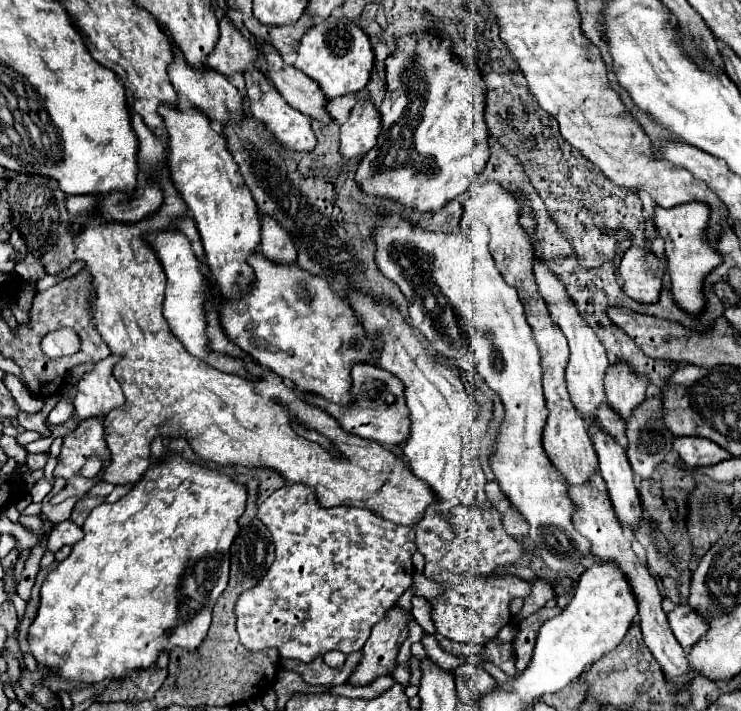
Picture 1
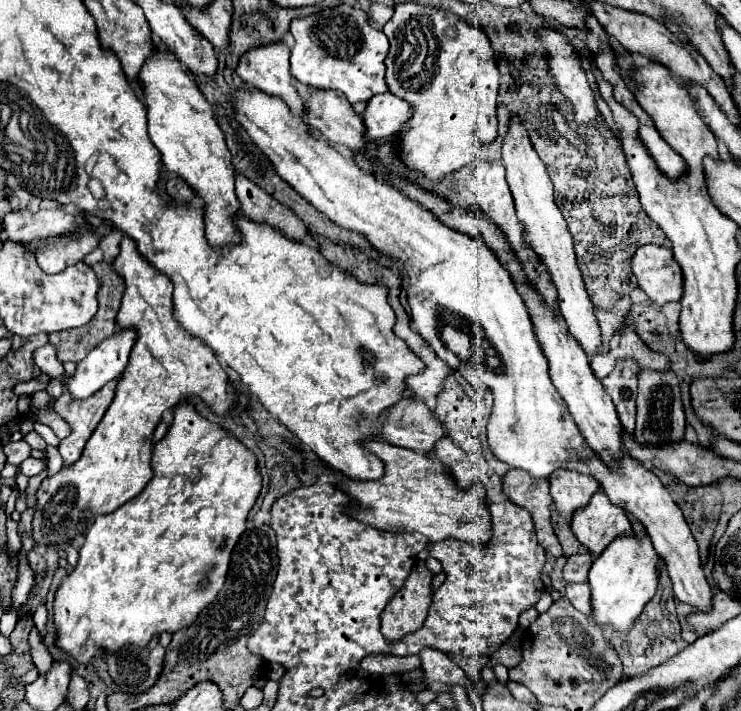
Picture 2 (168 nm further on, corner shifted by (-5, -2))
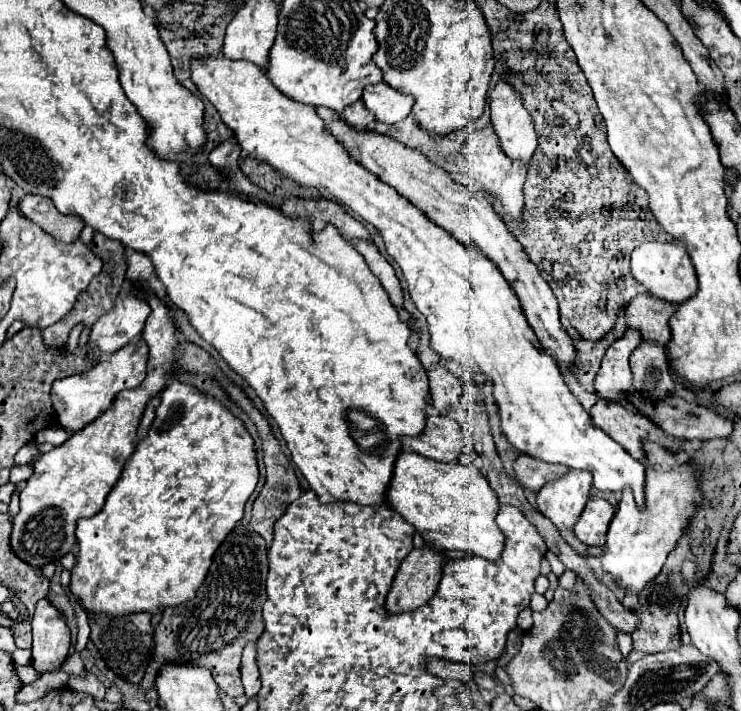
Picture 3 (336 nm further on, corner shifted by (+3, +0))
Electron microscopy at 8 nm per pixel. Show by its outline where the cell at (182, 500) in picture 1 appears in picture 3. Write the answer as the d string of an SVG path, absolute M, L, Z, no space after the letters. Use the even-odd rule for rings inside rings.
M171 380L165 386L165 390L161 392L161 404L155 410L155 420L149 426L147 436L135 446L135 452L125 462L121 478L117 480L117 484L109 492L103 508L95 516L83 518L83 520L77 522L79 554L77 554L77 566L71 572L71 592L75 596L79 596L81 604L87 610L107 610L107 614L133 614L135 610L147 610L147 612L155 614L163 606L177 606L179 602L185 602L187 598L193 598L195 590L203 584L203 578L207 576L207 570L211 566L211 558L213 558L215 550L219 548L223 538L243 518L245 502L253 494L257 478L259 478L259 470L257 470L257 454L255 454L253 438L245 430L243 422L237 416L233 416L219 400L215 400L211 396L205 396L195 386L189 386L189 384L179 382L179 380Z

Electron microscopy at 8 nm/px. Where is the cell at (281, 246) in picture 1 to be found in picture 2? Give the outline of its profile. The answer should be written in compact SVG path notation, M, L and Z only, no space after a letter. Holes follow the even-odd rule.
M237 174L237 196L241 202L241 212L253 222L265 222L279 230L285 238L293 242L303 242L307 230L301 220L287 208L283 208L277 200L267 196L259 186L251 184L251 180Z

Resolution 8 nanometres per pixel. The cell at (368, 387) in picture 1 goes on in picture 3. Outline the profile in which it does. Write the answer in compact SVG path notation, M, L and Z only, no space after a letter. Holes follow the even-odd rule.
M429 416L423 436L403 438L403 448L413 450L437 462L453 462L461 456L467 442L463 440L461 426L447 416Z

